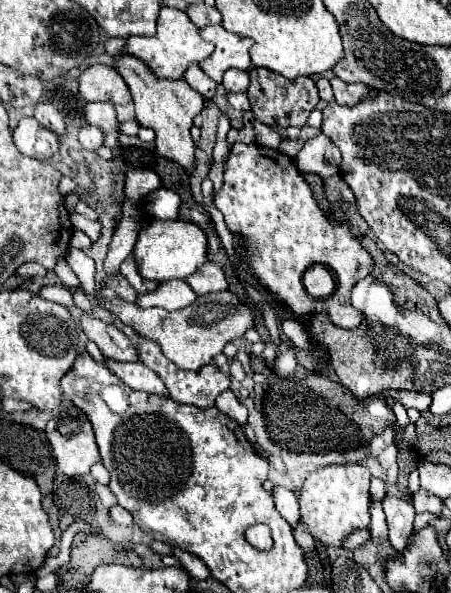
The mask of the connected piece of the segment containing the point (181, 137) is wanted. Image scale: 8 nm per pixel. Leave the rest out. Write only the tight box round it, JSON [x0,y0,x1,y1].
[115,56,203,170]

